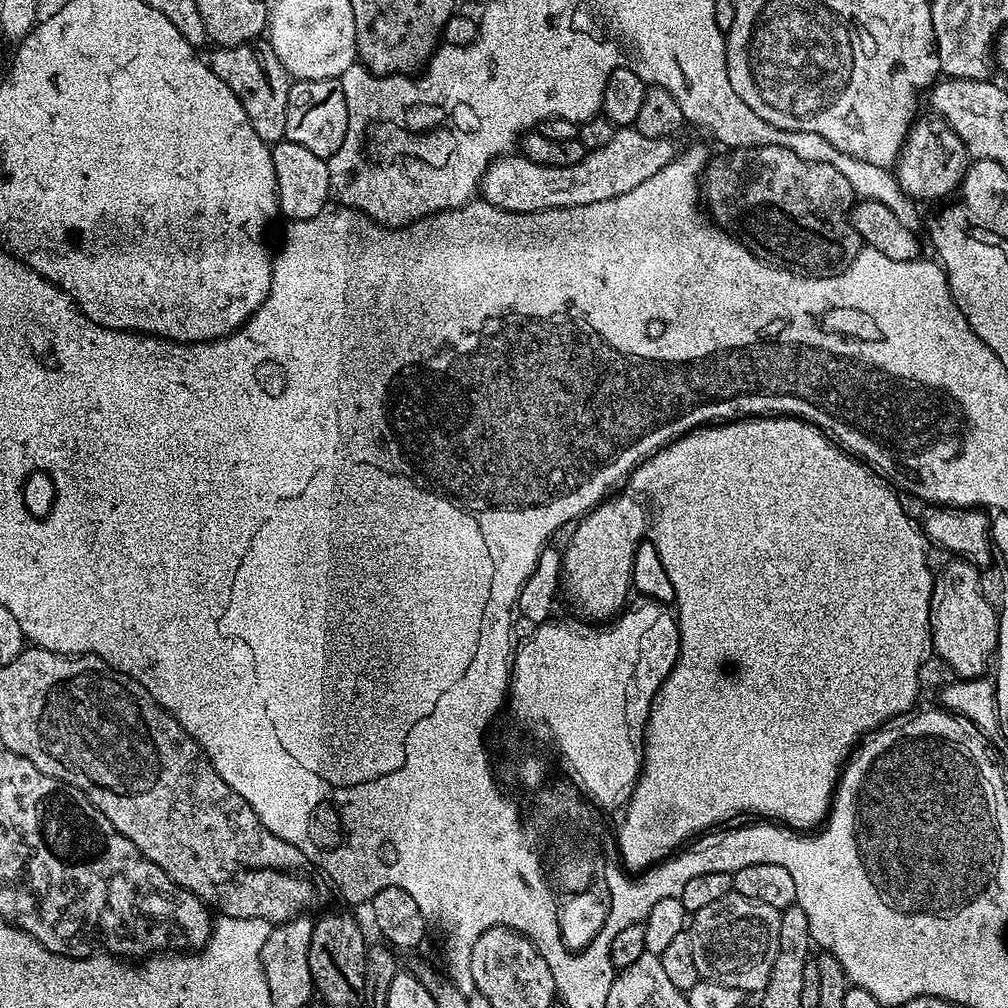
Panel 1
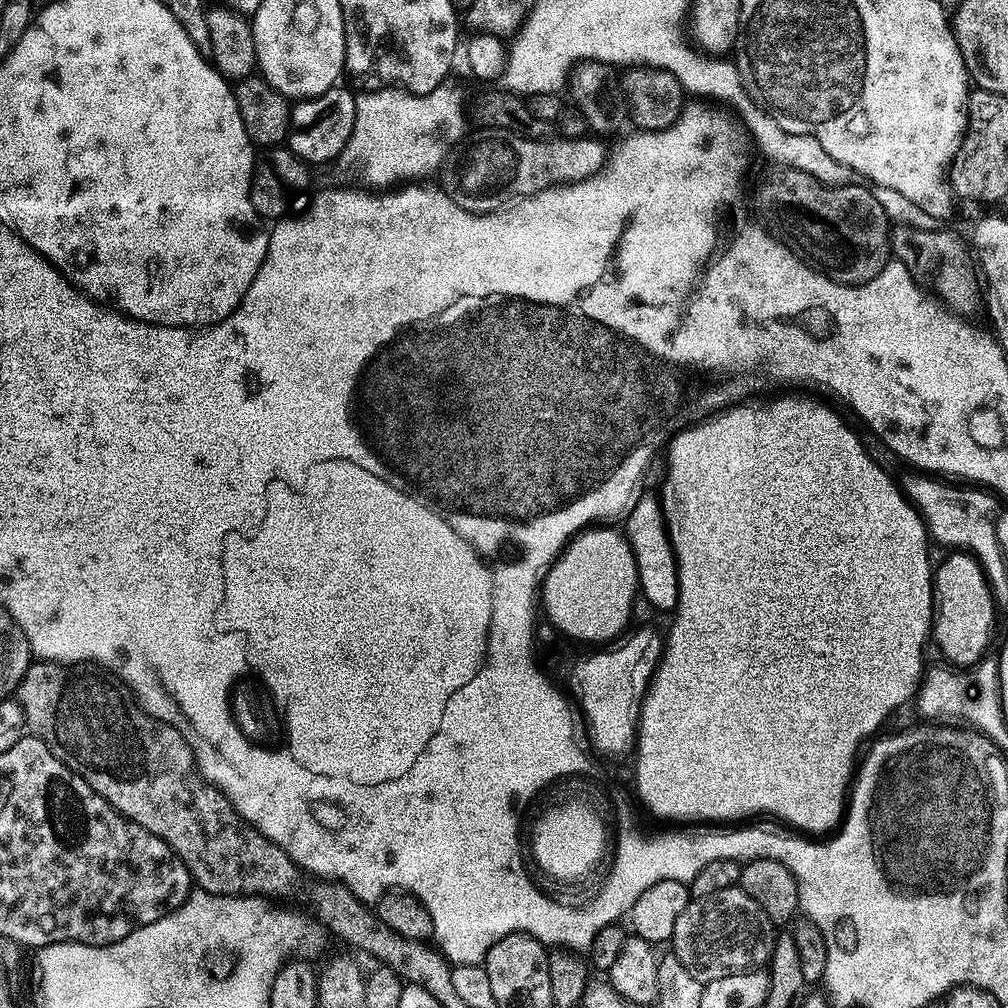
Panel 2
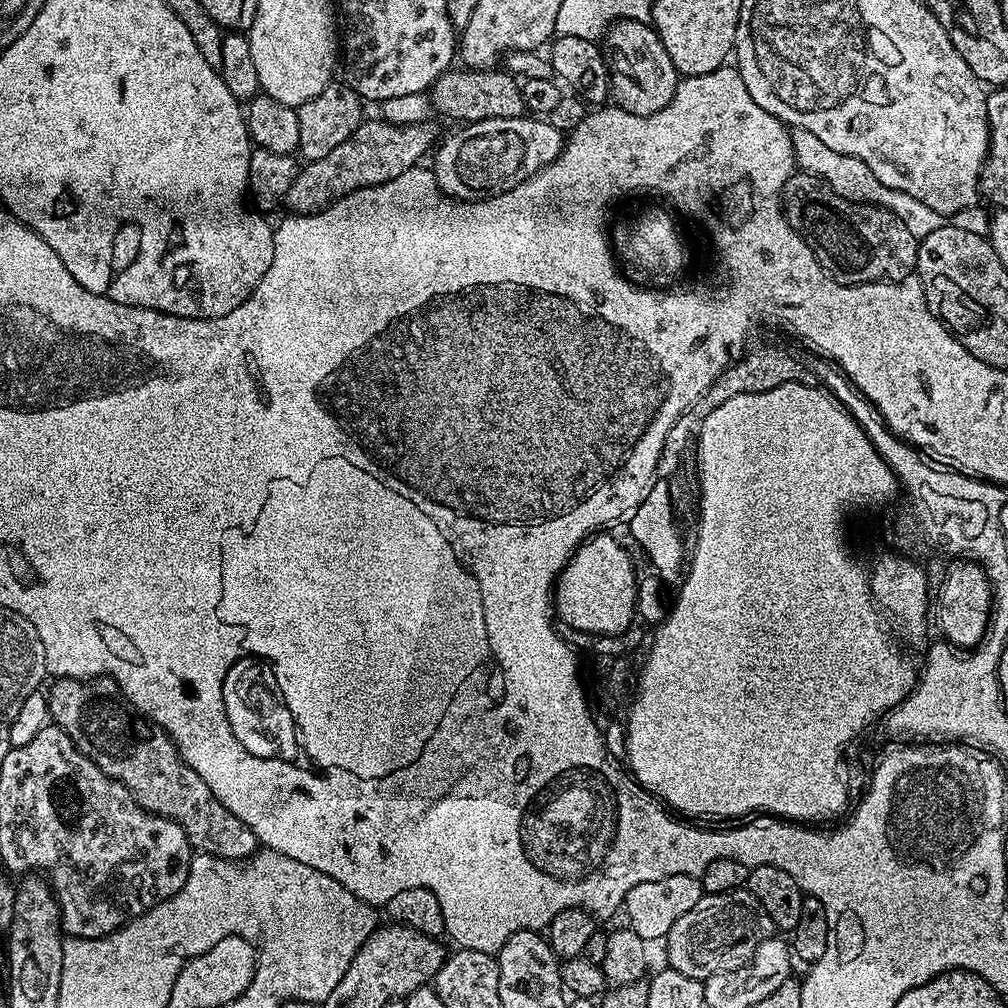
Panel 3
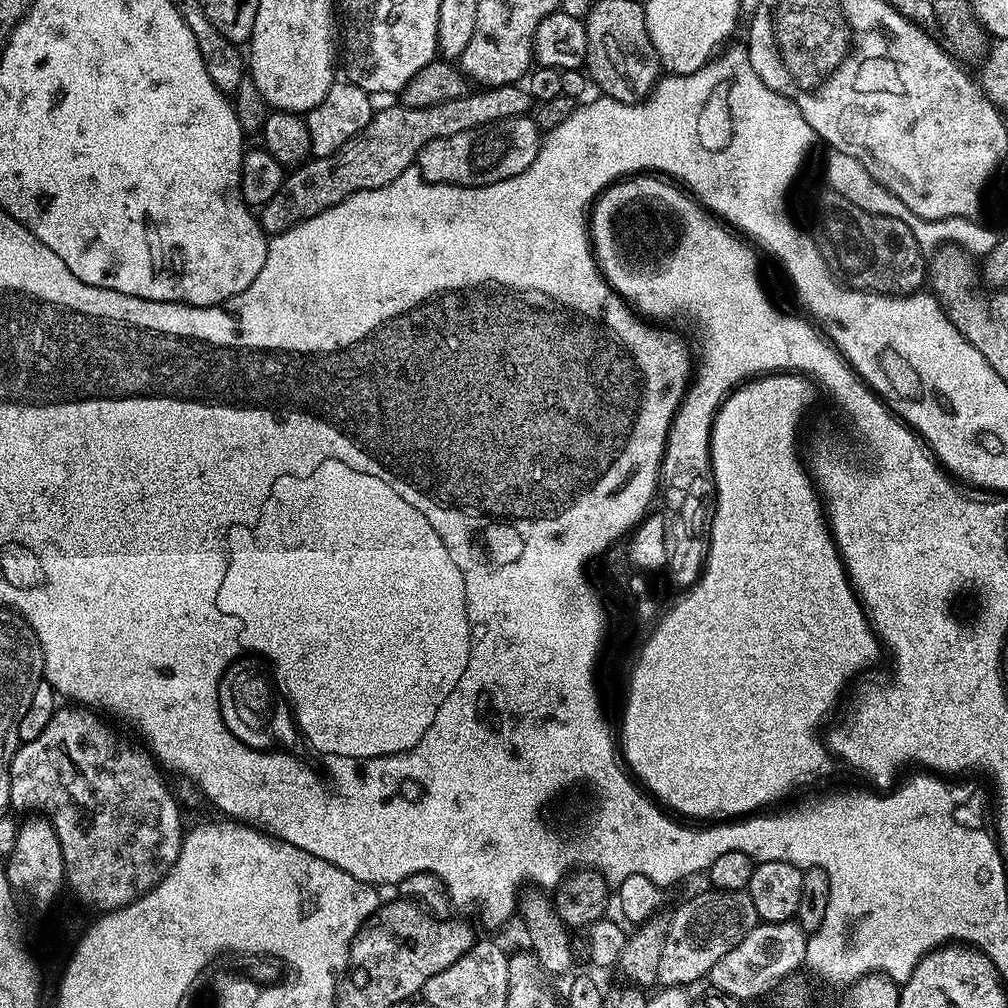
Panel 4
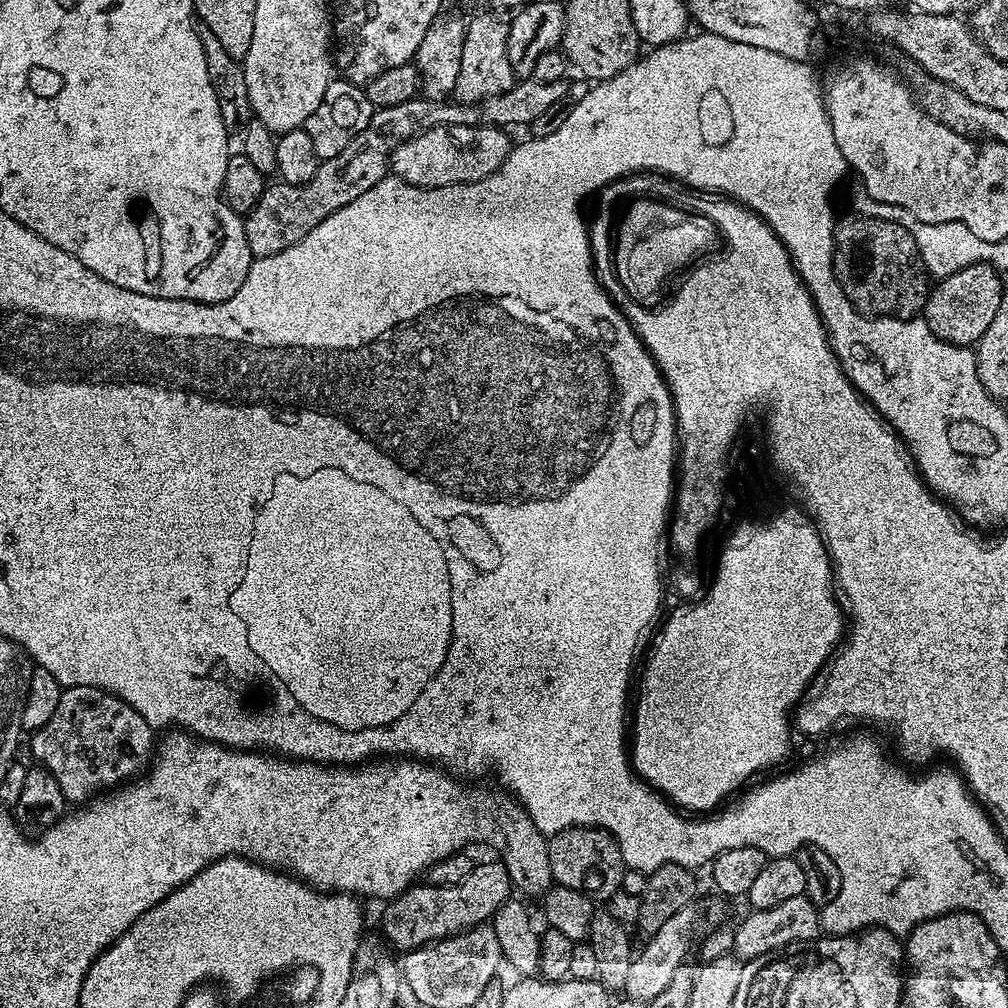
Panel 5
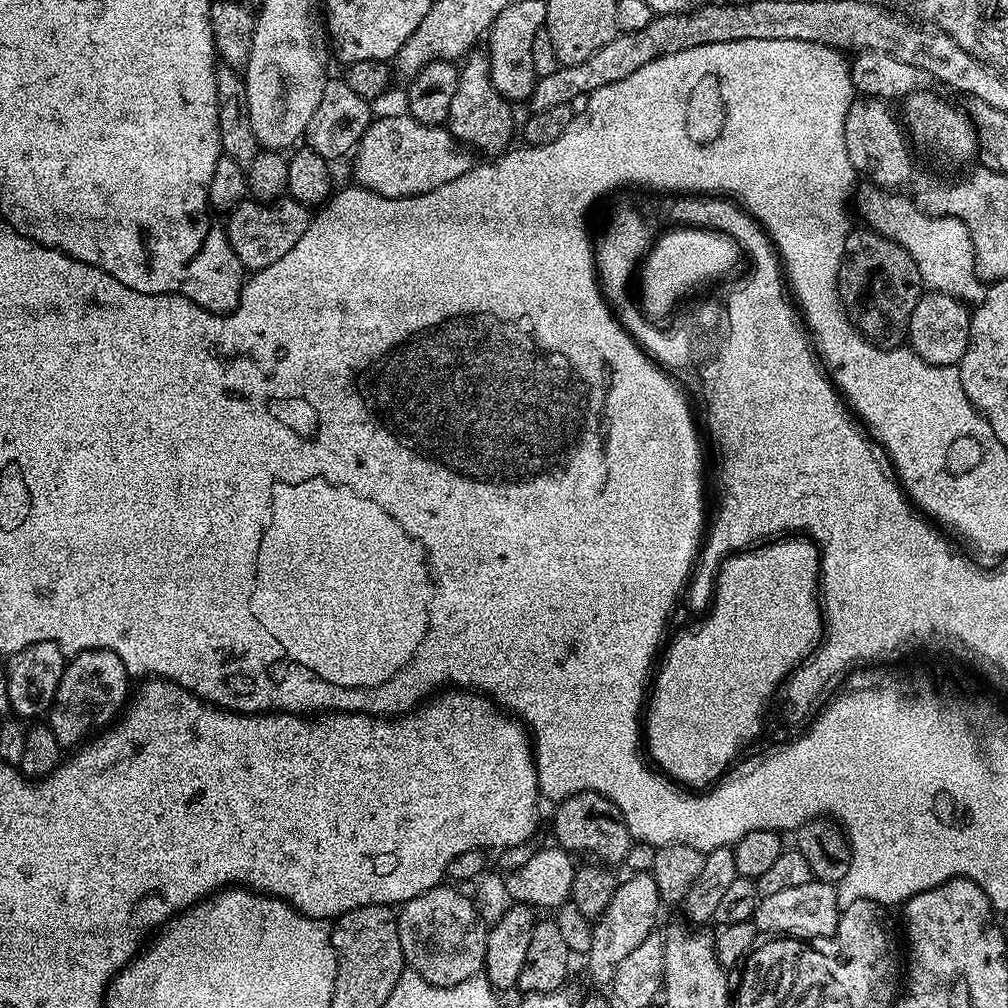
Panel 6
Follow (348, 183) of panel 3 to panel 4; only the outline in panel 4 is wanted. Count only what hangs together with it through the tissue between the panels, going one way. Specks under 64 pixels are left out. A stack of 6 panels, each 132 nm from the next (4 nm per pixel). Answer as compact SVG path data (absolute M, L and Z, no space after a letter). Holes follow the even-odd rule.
M519 83L503 84L497 88L484 88L480 92L465 91L464 95L435 104L429 108L384 108L373 115L372 121L350 142L346 142L332 156L317 156L307 164L287 173L284 185L258 212L261 228L265 233L285 232L314 214L322 214L330 206L342 202L352 192L381 188L402 170L413 167L422 146L450 134L496 124L499 120L527 116L533 111L534 101Z

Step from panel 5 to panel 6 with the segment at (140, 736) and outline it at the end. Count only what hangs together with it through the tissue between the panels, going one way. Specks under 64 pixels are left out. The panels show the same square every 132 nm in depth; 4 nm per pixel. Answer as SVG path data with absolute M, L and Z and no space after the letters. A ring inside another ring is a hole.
M93 650L73 655L64 665L62 682L58 682L52 707L46 713L46 723L54 738L58 738L61 749L72 750L85 743L93 734L99 733L105 726L111 725L121 715L122 709L129 703L130 688L124 684L112 684L122 676L120 659L104 650Z

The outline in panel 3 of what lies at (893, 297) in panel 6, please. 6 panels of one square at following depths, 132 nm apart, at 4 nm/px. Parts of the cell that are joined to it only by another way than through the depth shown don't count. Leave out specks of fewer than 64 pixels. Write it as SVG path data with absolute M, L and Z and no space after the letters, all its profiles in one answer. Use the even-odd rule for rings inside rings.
M803 170L793 172L782 193L782 209L788 219L788 225L796 231L797 237L810 245L821 268L832 275L837 285L878 284L904 280L915 273L918 238L910 234L906 226L902 226L902 218L898 218L890 210L878 207L877 204L859 204L842 198L842 194L835 192L821 176L813 176L812 173Z

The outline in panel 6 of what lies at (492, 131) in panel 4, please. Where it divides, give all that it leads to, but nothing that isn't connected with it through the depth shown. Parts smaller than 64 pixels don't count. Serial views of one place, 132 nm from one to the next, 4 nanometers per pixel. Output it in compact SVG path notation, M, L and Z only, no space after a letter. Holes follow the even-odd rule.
M407 114L401 116L384 116L373 119L364 131L364 136L354 149L356 161L352 164L352 172L356 175L355 183L376 192L386 198L402 198L403 196L421 196L430 190L438 190L438 186L446 186L446 182L454 182L458 178L469 175L473 171L473 153L461 146L452 133L444 126L420 124Z

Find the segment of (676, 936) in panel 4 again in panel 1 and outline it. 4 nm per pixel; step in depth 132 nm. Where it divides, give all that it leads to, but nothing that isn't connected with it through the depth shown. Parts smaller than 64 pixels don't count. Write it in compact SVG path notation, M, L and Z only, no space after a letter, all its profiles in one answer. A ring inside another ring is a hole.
M733 891L726 898L718 898L718 902L691 913L687 933L694 949L694 970L698 970L700 979L709 980L712 984L734 986L745 994L763 993L766 982L770 982L770 970L774 970L774 958L778 958L780 913L781 909L762 906L762 902L750 902L750 898L742 898L742 894Z

